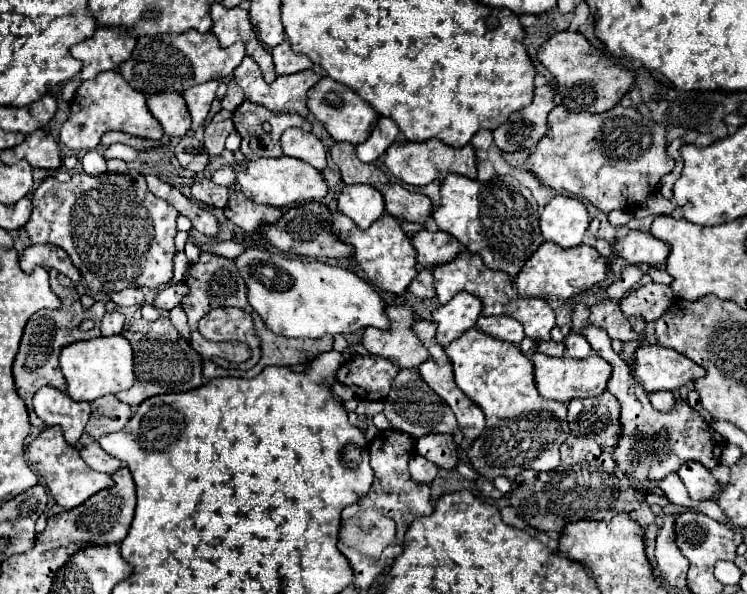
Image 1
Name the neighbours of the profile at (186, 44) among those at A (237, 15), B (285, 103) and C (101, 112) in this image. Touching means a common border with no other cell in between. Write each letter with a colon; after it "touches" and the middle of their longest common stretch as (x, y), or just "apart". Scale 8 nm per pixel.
A: touches (229, 45)
B: touches (234, 68)
C: touches (130, 84)

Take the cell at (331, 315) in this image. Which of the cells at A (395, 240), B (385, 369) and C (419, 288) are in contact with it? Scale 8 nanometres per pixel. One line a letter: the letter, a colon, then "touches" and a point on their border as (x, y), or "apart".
A: touches (370, 283)
B: apart
C: apart

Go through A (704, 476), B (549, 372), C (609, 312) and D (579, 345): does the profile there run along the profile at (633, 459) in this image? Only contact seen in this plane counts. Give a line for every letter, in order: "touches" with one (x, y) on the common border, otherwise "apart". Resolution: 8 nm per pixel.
A: touches (696, 461)
B: touches (608, 363)
C: touches (601, 328)
D: touches (587, 342)

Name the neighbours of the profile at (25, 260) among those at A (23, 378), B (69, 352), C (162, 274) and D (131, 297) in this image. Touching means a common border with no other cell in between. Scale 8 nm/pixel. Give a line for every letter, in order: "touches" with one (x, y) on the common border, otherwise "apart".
A: touches (63, 274)
B: apart
C: touches (63, 250)
D: apart

